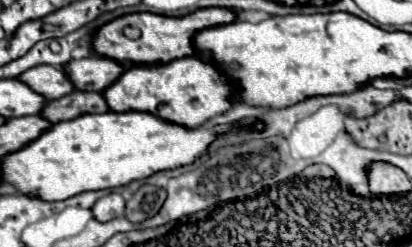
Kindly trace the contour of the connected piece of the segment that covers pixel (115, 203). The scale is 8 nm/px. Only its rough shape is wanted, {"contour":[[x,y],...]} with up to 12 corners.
{"contour":[[110,192],[92,206],[100,222],[124,216],[124,198]]}

